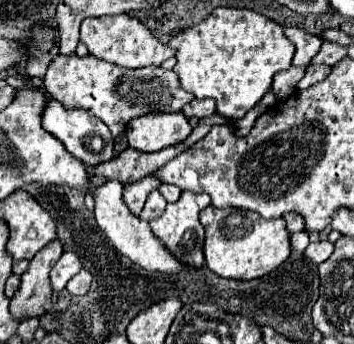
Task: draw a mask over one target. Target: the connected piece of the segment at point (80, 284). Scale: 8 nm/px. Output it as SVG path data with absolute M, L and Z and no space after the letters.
M82 268L82 270L66 284L66 290L68 290L72 296L84 296L84 294L88 292L88 288L90 288L90 282L92 282L90 272L88 272L86 268Z

